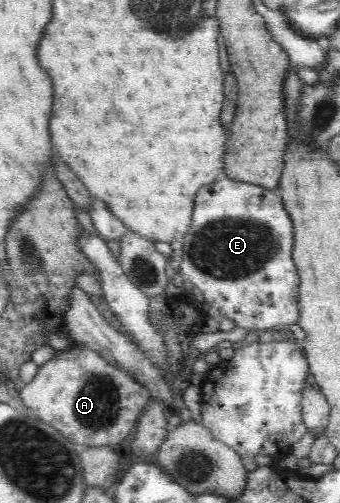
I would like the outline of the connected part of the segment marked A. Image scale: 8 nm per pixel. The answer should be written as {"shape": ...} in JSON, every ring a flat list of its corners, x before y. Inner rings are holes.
{"shape":[[75,343,59,350,55,358,40,365,31,382,21,389,19,397,28,412,53,426,73,443,87,448,119,446,133,431,139,415,152,401,149,390,139,384,127,370,107,362,99,351]]}

